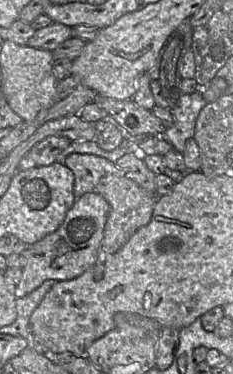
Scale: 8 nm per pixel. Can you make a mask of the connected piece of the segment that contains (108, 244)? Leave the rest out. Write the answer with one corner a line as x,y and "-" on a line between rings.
72,153
66,157
63,164
70,168
74,174
76,199
86,193
97,193
109,204
104,236
100,244
97,262
94,265
94,279
99,281
104,275
106,257
121,249
139,228
150,222
158,196
127,178
124,171
105,158
93,154

